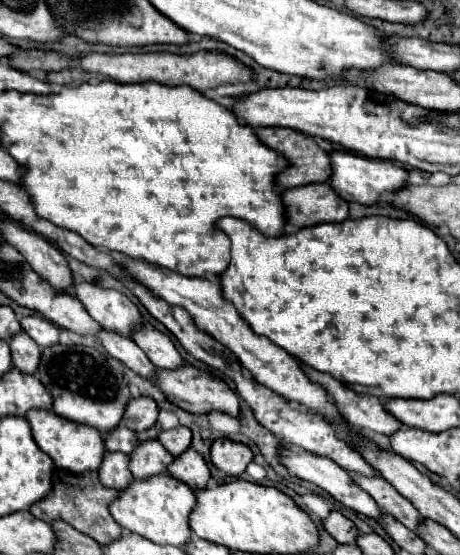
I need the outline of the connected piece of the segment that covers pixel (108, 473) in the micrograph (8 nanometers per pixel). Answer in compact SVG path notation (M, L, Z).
M107 451L105 461L99 467L99 481L105 487L125 491L133 483L133 475L129 473L129 455Z

